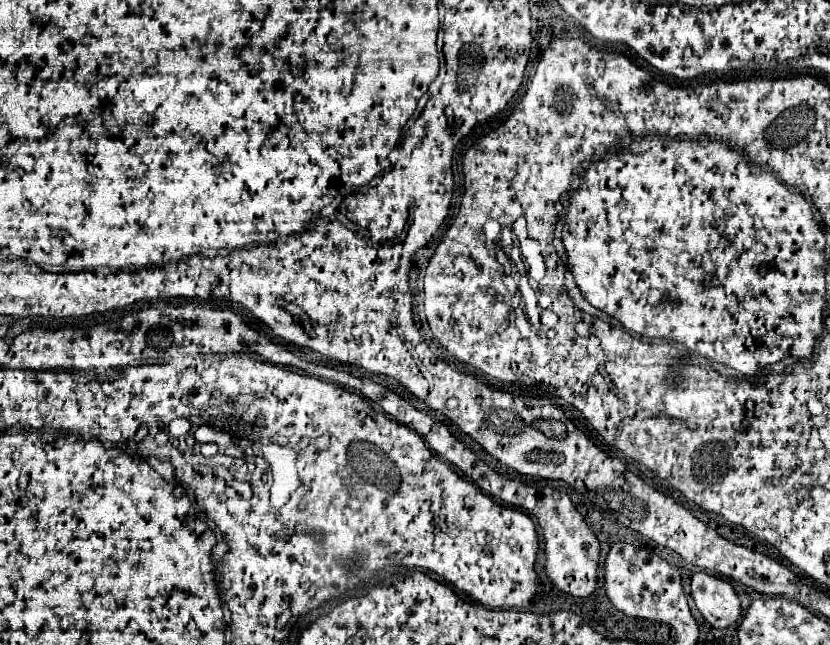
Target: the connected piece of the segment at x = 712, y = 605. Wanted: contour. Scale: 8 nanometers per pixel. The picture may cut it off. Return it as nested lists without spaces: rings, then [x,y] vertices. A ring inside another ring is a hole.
[[[697,572],[691,578],[691,596],[697,604],[697,610],[713,628],[731,628],[739,622],[741,600],[735,588],[707,572]]]

